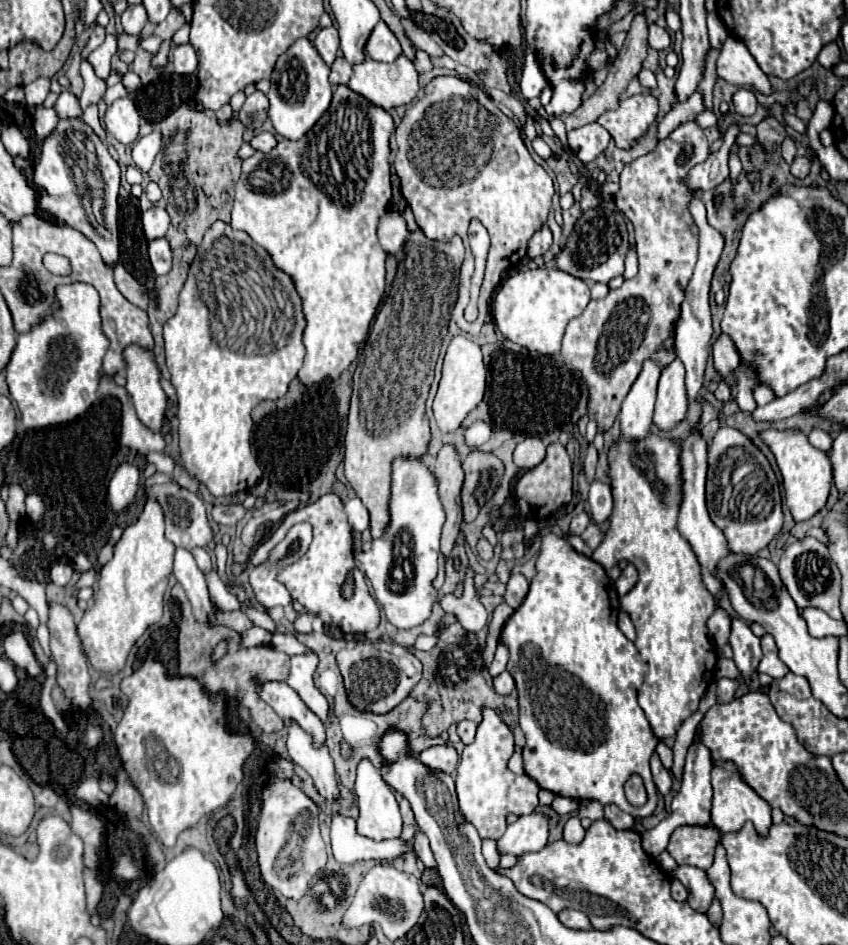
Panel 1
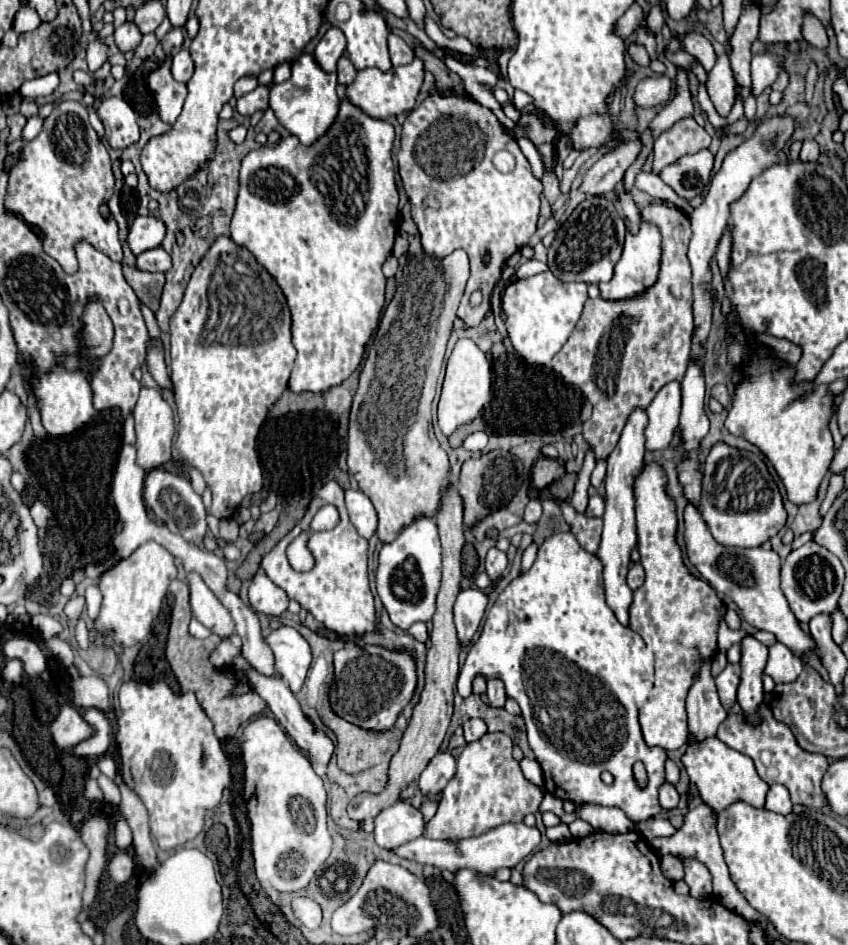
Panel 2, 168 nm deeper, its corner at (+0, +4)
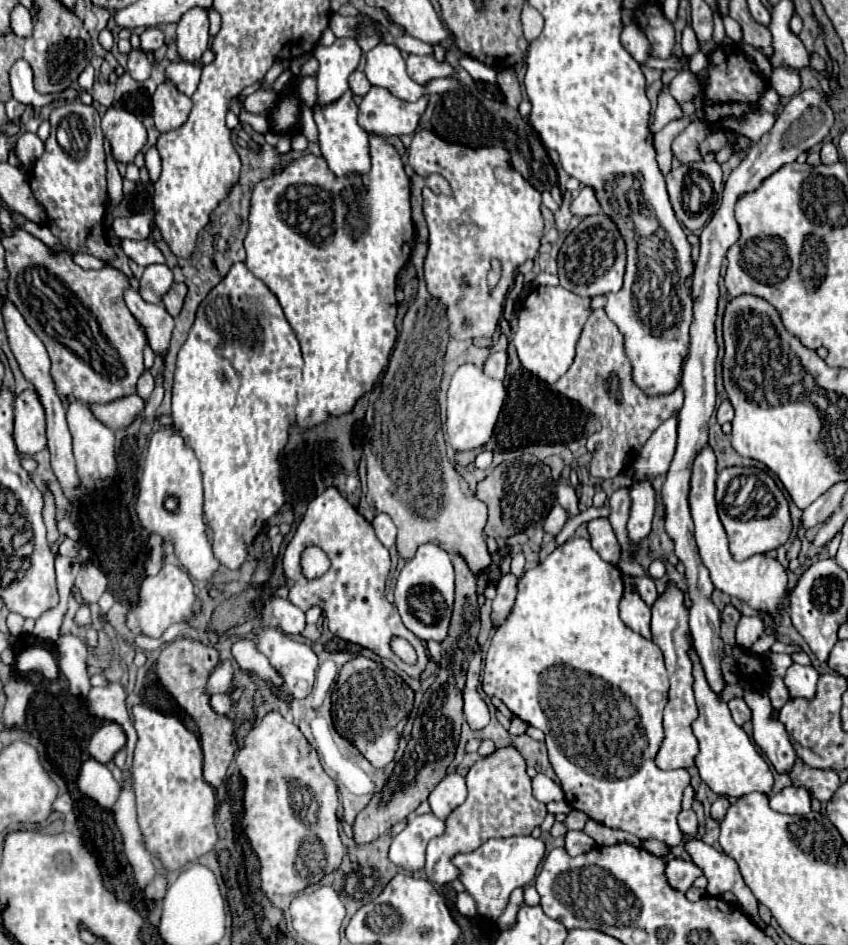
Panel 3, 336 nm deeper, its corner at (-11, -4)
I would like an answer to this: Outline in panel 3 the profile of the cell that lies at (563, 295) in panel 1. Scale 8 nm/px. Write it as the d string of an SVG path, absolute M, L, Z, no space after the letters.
M560 285L534 289L524 301L524 309L518 315L518 327L514 333L514 345L522 367L548 385L554 385L574 361L576 341L580 339L582 327L592 313L590 301L592 299L580 297Z

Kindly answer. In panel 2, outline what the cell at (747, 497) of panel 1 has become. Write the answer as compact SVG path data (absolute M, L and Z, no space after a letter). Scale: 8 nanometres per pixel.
M717 443L703 465L699 509L717 543L741 549L761 547L781 531L787 519L777 483L769 475L765 461L755 453L739 451L725 443Z

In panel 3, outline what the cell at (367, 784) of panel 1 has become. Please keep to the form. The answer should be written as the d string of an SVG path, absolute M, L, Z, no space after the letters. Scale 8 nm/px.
M408 815L406 817L406 829L402 829L390 845L390 861L408 869L418 871L424 865L424 853L426 845L432 837L438 837L444 833L444 821L440 821L436 815Z

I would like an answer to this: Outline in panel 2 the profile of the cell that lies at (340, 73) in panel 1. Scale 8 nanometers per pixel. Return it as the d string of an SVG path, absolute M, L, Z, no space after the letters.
M343 55L337 63L337 77L339 77L339 83L341 85L349 85L357 75L357 69L353 67L353 63Z

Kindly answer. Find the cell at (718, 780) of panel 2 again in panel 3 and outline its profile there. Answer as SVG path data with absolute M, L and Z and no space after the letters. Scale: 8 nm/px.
M694 649L690 651L690 655L694 661L694 693L696 693L698 713L700 713L698 719L692 723L692 731L700 745L700 751L698 751L694 763L696 763L696 769L702 777L702 781L716 795L722 795L722 797L744 797L752 791L770 795L770 791L774 787L774 779L772 779L772 771L770 771L768 763L756 751L756 747L748 739L748 735L744 733L744 729L732 721L728 705L710 691L710 687L704 679L702 665L698 663Z

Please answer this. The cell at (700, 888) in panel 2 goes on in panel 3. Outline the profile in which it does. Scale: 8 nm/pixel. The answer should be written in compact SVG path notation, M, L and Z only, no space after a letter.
M670 859L666 863L666 877L668 877L668 883L676 889L676 891L682 891L686 893L692 883L700 877L700 867L694 865L692 861L682 861L682 859Z

